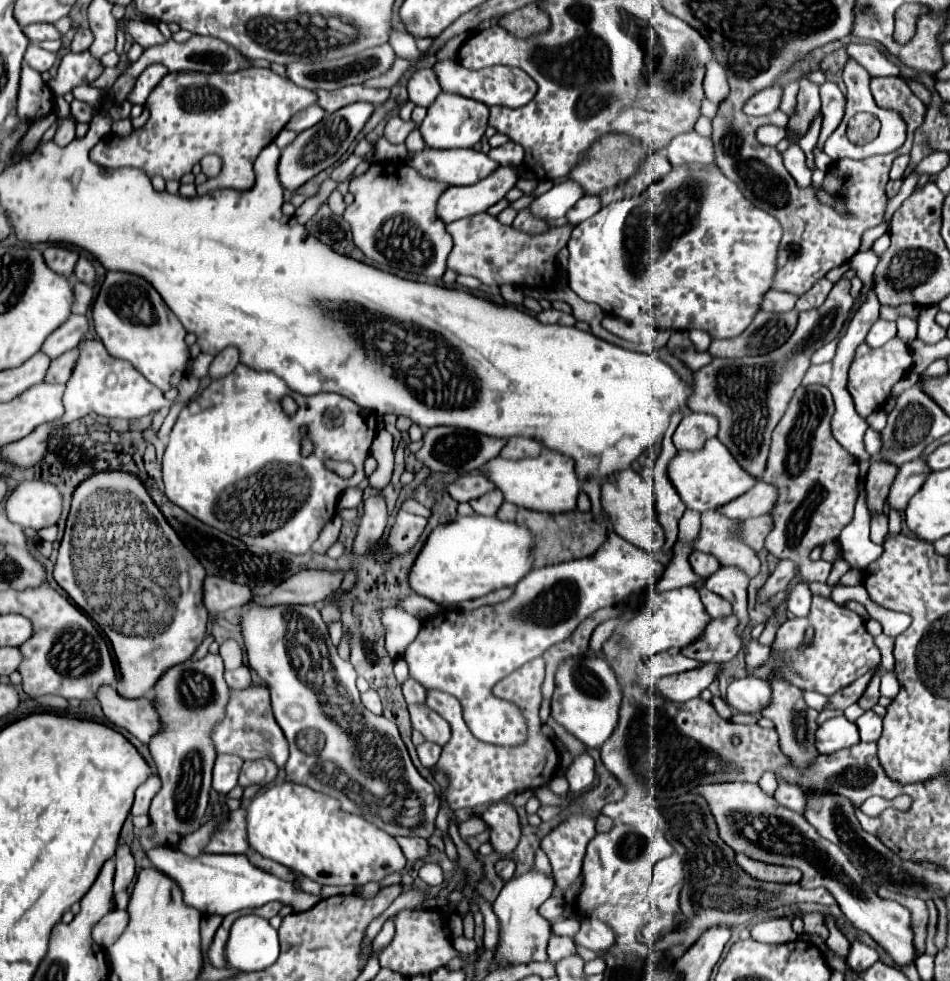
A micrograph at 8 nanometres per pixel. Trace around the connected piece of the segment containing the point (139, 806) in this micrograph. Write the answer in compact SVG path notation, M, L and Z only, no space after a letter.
M153 773L143 785L137 787L135 791L135 805L133 805L133 815L143 815L149 811L149 803L153 795L159 791L159 777Z

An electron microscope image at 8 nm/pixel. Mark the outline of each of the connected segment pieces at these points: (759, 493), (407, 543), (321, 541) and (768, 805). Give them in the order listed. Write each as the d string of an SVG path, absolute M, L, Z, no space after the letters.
M759 481L745 495L723 505L719 513L731 519L749 519L771 513L771 509L775 507L775 493L777 493L775 485L767 485L765 481Z
M399 511L395 525L391 527L391 535L389 535L391 547L395 549L395 553L401 551L401 555L403 555L403 553L411 551L413 545L419 541L421 533L425 531L425 525L427 525L427 519L407 513L407 511Z
M335 515L323 529L321 529L321 535L319 539L311 545L311 551L313 553L325 553L339 537L339 531L341 531L341 517Z
M715 783L693 791L707 799L715 815L719 835L735 849L735 853L745 853L763 863L797 867L803 873L801 883L805 889L825 887L835 897L843 915L857 929L869 933L897 965L907 965L915 959L909 911L895 901L879 899L877 889L873 891L873 887L859 877L859 871L851 865L851 861L847 861L847 855L835 843L819 837L815 827L811 827L801 813L777 805L777 801L763 793L763 789L755 783Z

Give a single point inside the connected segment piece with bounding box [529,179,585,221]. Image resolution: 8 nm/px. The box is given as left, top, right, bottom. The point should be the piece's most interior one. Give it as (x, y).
(554, 204)

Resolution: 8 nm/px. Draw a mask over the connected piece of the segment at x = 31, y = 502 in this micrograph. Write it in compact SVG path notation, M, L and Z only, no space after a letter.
M23 481L7 497L7 517L23 529L43 529L55 525L61 517L63 497L57 485L47 481Z

